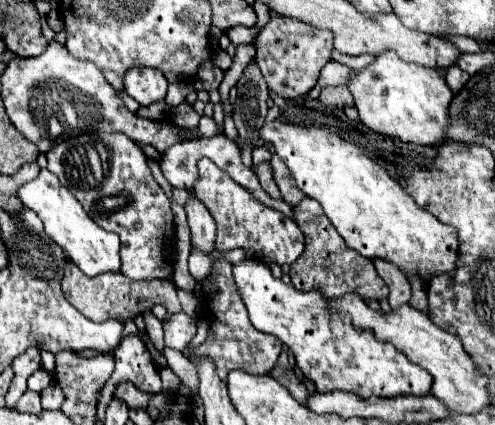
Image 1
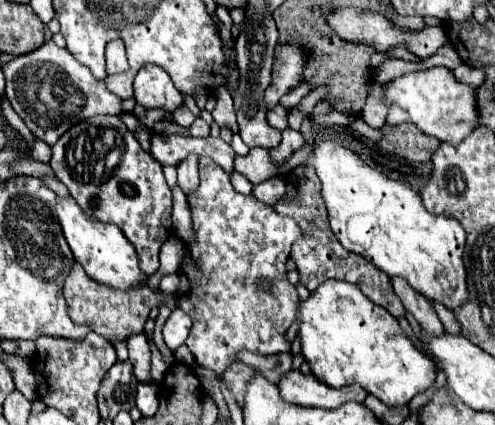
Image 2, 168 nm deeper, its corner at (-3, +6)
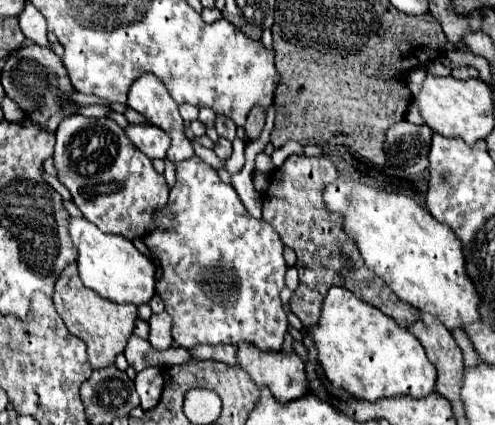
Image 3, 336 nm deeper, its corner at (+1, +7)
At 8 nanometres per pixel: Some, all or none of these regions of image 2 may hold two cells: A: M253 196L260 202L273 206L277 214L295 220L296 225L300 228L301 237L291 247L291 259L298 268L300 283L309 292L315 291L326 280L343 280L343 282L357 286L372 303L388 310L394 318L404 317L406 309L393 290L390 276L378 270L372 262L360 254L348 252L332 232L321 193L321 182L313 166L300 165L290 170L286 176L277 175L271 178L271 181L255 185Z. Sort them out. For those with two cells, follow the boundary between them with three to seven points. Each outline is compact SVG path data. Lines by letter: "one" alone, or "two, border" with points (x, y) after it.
A: two, border (283, 176), (285, 191), (272, 205)

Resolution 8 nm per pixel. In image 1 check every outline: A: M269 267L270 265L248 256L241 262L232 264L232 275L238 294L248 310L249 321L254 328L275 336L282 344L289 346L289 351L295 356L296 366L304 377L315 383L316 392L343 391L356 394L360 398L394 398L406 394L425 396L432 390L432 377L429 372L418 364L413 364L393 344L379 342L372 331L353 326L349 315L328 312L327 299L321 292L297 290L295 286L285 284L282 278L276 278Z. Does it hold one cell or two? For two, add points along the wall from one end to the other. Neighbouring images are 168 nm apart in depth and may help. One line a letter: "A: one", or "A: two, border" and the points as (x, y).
A: one

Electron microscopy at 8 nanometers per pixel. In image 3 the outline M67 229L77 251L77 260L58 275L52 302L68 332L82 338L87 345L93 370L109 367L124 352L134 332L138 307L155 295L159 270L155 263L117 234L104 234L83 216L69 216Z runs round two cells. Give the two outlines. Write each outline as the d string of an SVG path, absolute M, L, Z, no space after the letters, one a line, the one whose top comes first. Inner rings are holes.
M69 216L67 229L77 251L77 264L80 280L104 297L116 303L132 303L139 306L148 303L155 295L155 285L159 270L155 263L132 244L132 241L117 234L104 234L94 223L83 216Z
M76 262L68 265L58 275L52 302L59 317L64 320L68 332L82 338L86 343L88 360L93 370L115 363L116 357L124 352L134 332L135 322L139 319L136 305L106 300L89 287L85 287L80 280Z

